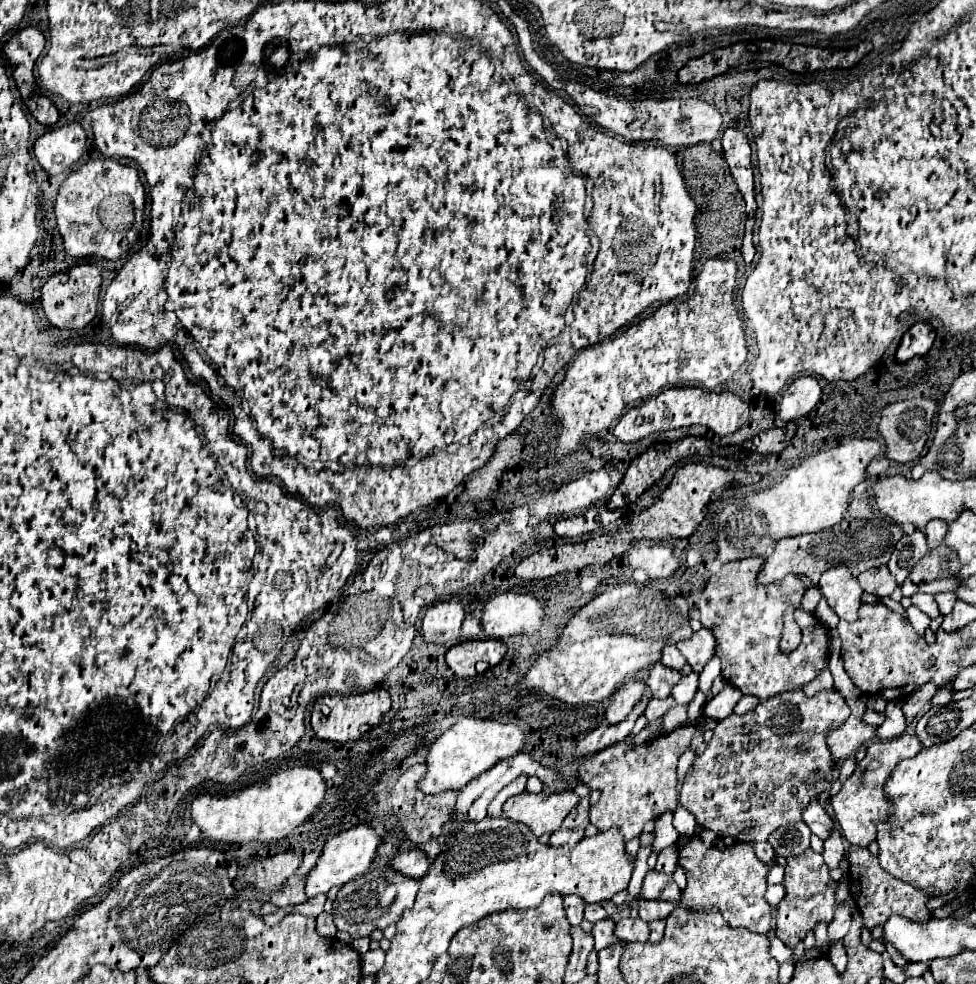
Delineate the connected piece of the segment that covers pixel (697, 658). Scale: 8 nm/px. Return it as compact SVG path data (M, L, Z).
M700 628L698 632L692 634L692 638L682 640L676 644L678 650L682 652L682 656L686 658L686 662L692 666L692 670L696 674L702 672L704 664L714 656L714 646L716 646L716 638L712 636L710 630Z

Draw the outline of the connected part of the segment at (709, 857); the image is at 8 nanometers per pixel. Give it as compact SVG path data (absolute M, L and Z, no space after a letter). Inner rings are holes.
M692 836L686 846L680 848L680 866L688 876L688 886L682 892L680 902L692 912L710 910L712 906L720 908L724 920L730 926L742 926L746 930L768 934L774 914L772 906L764 900L766 892L766 874L770 866L762 864L752 844L740 842L734 848L708 848L700 836Z

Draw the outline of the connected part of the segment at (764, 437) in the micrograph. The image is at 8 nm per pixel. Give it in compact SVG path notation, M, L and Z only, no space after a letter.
M786 422L784 426L780 428L772 428L772 430L766 430L758 436L758 446L756 446L756 452L762 452L762 454L774 454L774 452L782 452L790 440L794 438L796 434L796 424L794 422Z

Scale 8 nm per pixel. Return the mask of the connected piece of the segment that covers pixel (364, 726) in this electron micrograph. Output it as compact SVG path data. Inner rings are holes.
M374 690L354 696L322 696L316 700L312 710L312 730L320 740L330 740L330 742L358 740L364 732L376 728L388 710L390 710L390 694L386 690ZM320 704L328 704L332 708L330 716L324 716L320 712Z

